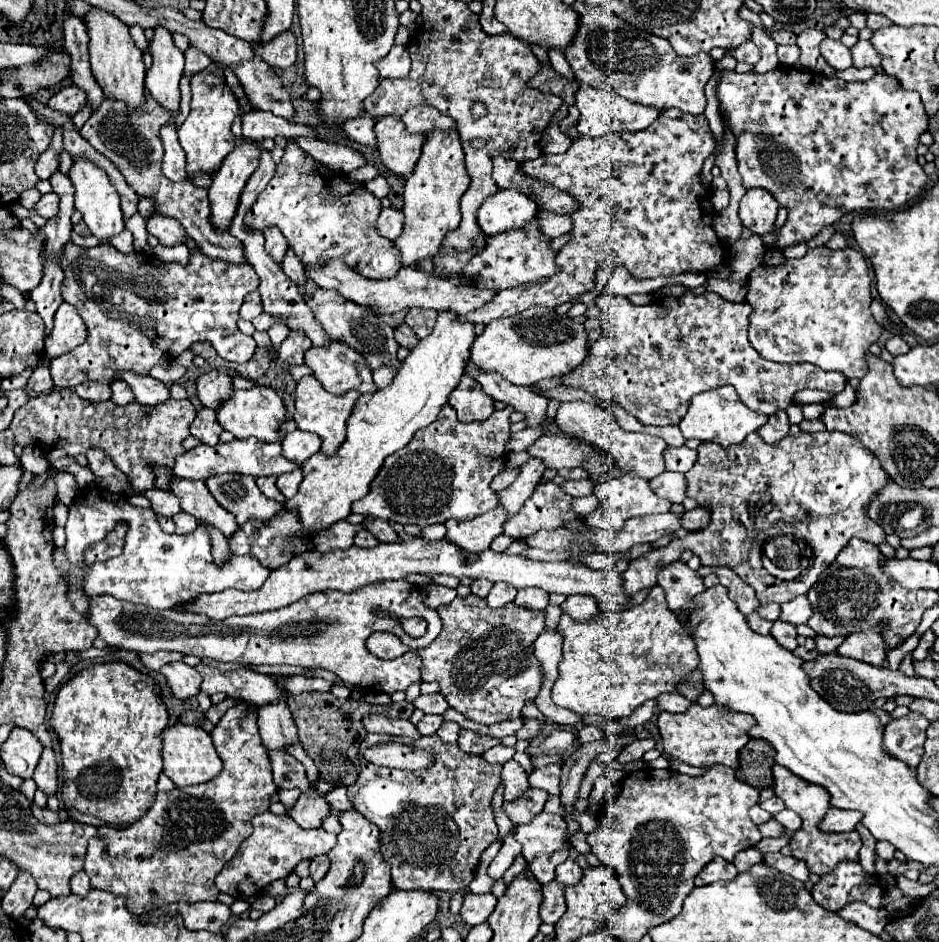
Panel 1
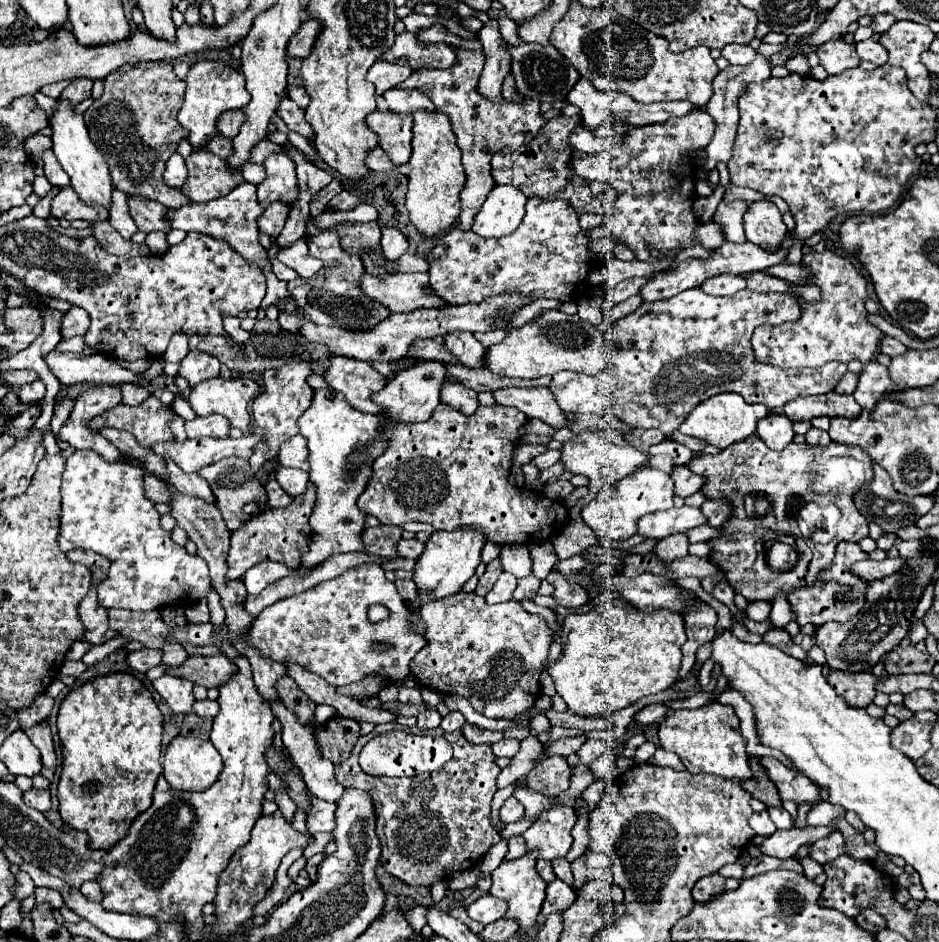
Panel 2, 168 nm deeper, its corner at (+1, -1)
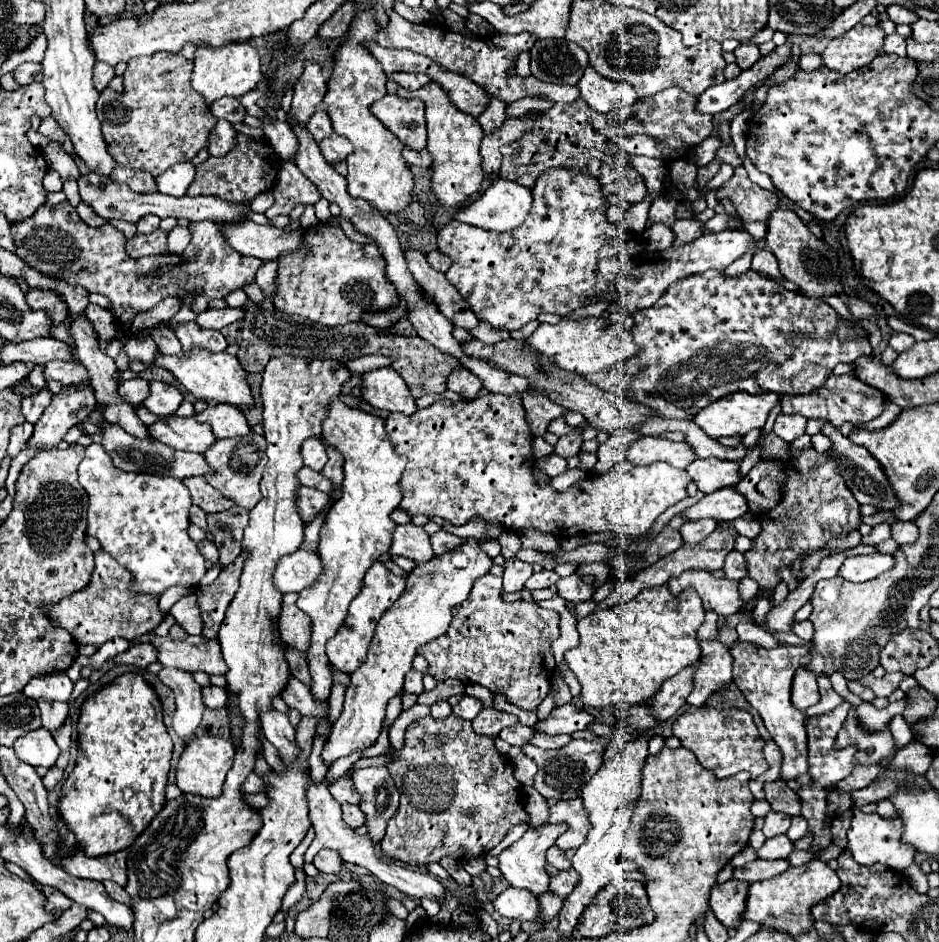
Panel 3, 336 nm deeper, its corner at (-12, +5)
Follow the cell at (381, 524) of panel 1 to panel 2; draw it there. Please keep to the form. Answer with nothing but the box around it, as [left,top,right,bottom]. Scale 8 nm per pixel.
[397,540,425,560]

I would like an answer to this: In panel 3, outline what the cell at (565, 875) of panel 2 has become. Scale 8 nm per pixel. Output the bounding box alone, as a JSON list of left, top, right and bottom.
[546,846,572,870]

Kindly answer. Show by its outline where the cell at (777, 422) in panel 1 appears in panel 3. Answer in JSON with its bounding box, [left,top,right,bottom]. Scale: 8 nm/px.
[774,414,806,442]

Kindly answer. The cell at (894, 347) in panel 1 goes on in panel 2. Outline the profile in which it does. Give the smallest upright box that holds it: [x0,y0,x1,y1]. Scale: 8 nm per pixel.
[879,336,907,358]

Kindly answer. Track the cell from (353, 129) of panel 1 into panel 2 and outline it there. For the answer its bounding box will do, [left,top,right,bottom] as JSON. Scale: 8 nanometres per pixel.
[367,148,397,172]

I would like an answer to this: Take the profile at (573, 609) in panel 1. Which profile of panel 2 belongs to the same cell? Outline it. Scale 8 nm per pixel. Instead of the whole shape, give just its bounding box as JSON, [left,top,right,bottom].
[545,570,589,608]

